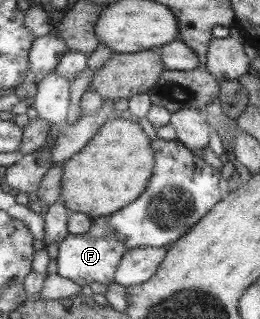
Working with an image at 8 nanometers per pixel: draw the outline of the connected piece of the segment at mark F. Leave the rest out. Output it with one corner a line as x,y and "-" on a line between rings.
109,215
93,217
93,226
87,234
71,234
59,244
57,271
61,276
85,286
91,282
109,284
114,282
114,272
117,270
122,256
128,248
114,236
109,229

